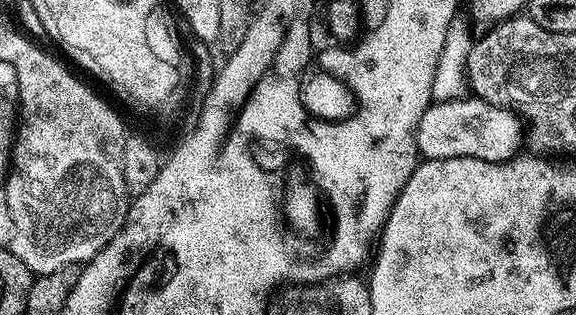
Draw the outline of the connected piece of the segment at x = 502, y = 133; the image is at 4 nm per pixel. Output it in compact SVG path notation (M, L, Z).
M480 97L446 99L429 104L423 117L417 123L417 149L425 159L446 159L447 157L475 157L492 163L502 163L514 158L522 150L523 119L518 112L505 105L494 105Z

